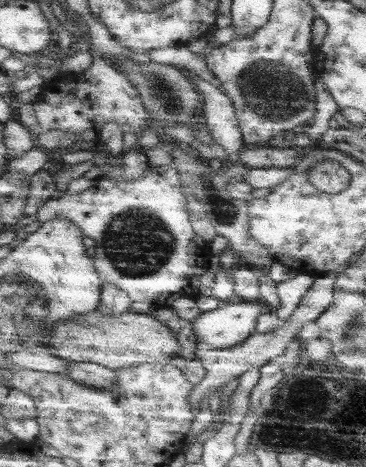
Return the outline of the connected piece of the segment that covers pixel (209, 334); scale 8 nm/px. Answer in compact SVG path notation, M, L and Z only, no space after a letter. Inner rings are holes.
M232 301L202 313L194 323L194 335L204 349L232 349L246 343L258 327L260 315L268 311L262 301Z

